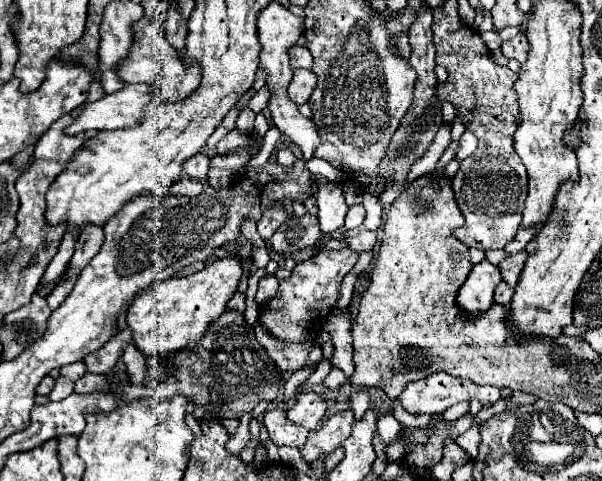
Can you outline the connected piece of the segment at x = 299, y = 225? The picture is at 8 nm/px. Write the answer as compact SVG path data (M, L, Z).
M312 215L292 217L270 239L278 253L294 253L318 243L318 219Z

